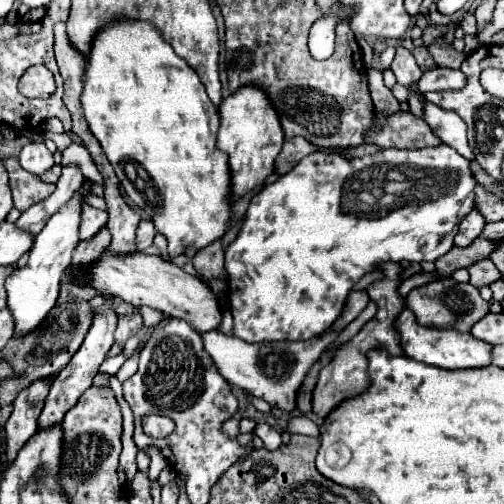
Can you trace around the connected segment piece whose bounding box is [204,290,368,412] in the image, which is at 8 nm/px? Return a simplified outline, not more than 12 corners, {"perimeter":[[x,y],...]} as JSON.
{"perimeter":[[364,290],[306,342],[248,344],[222,332],[204,348],[234,386],[284,412],[324,348],[366,308]]}

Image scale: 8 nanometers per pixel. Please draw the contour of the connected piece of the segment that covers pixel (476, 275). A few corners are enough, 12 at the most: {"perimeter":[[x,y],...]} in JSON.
{"perimeter":[[490,258],[468,268],[470,284],[490,286],[500,280],[498,268]]}

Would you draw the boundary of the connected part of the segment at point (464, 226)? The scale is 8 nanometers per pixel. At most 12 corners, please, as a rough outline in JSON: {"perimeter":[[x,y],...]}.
{"perimeter":[[478,210],[462,220],[454,244],[460,248],[482,234],[484,216]]}

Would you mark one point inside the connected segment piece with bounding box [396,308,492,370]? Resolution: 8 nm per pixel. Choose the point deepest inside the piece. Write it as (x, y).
(448, 349)

